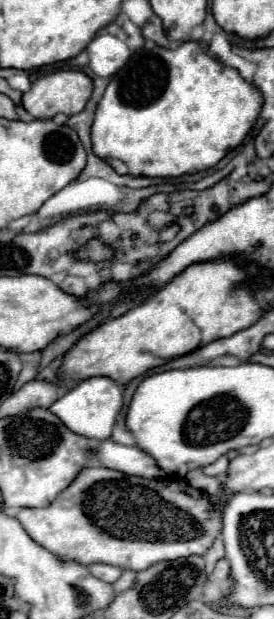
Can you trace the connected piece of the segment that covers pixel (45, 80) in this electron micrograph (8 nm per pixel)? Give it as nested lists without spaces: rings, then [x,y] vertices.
[[[59,70],[33,82],[31,90],[23,94],[23,108],[37,120],[51,120],[57,114],[79,114],[89,96],[91,78],[75,70]]]

